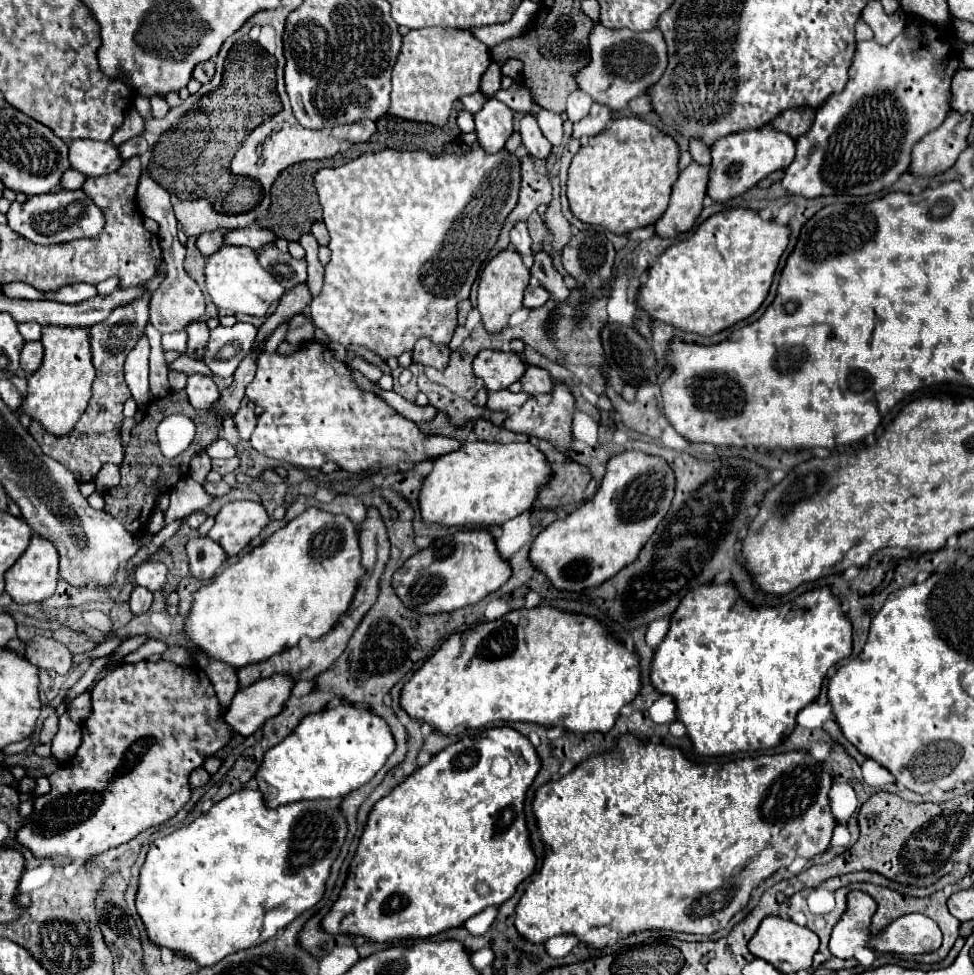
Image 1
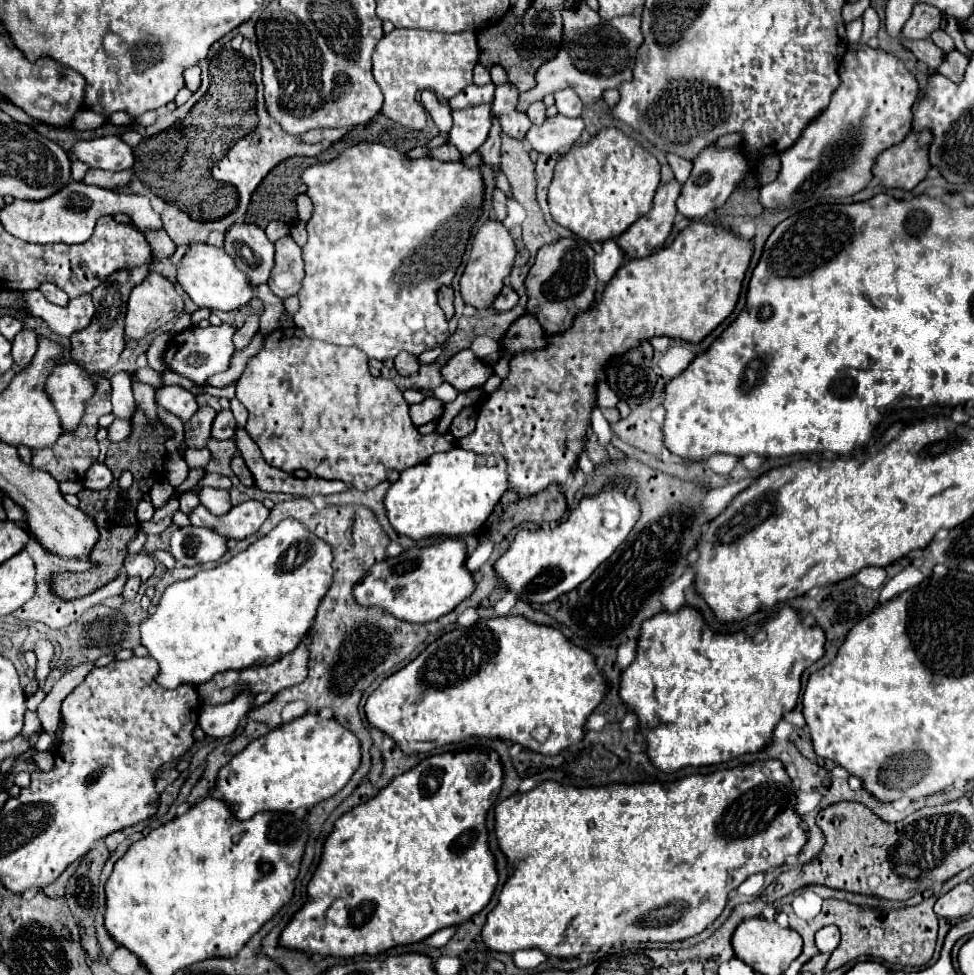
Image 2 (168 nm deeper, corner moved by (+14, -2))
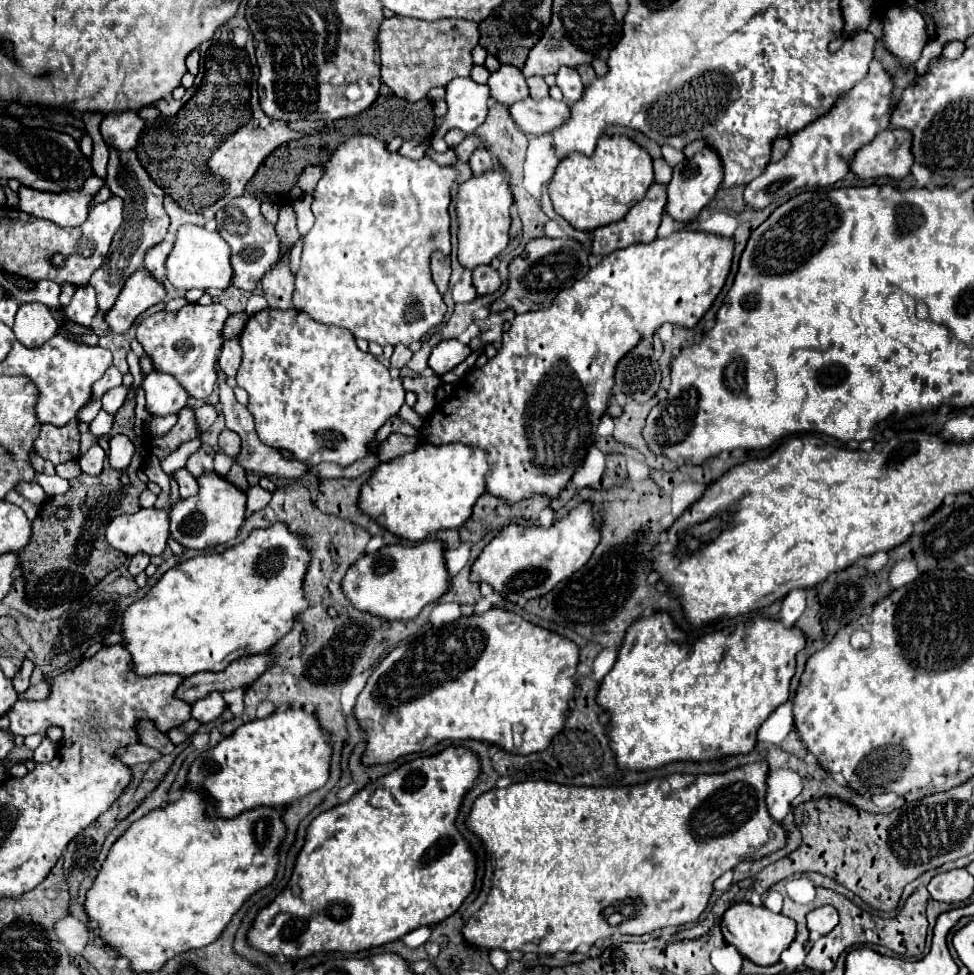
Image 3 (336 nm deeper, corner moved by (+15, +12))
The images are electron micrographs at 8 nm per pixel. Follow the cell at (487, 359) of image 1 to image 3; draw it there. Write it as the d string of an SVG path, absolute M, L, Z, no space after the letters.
M450 339L450 341L442 341L438 343L430 357L428 357L428 367L436 373L436 375L444 375L448 371L452 371L458 363L462 363L466 357L470 355L468 351L468 345L456 341L456 339Z

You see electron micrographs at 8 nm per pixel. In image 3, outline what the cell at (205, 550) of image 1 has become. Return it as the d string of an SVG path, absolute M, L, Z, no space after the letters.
M214 471L202 473L198 479L198 493L172 505L170 533L186 549L208 549L234 539L246 519L246 493L226 481Z

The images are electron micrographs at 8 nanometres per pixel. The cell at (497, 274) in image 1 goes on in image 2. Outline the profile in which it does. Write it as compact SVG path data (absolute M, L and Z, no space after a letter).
M487 221L475 235L471 255L461 277L461 297L475 309L489 309L503 289L503 281L509 277L515 259L515 245L509 231L499 221Z

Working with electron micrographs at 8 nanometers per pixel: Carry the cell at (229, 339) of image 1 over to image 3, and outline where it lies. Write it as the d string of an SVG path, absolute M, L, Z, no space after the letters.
M188 303L178 311L158 311L146 319L136 329L136 339L144 347L146 357L160 373L168 373L180 381L190 397L208 399L216 385L216 359L222 343L222 327L228 317L228 309L220 303L200 305Z

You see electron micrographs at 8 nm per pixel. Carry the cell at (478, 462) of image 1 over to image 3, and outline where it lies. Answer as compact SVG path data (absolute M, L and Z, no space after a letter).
M460 443L450 445L418 445L414 451L380 463L370 479L362 485L360 497L356 501L358 509L374 519L378 525L388 529L392 535L408 541L424 541L426 535L442 529L458 529L472 513L472 503L484 493L484 471L488 471L488 461L484 451Z

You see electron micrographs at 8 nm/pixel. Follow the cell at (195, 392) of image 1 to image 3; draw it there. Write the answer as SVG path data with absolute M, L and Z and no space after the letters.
M148 373L142 389L146 393L146 409L154 417L178 413L188 399L184 389L180 389L180 383L168 373Z

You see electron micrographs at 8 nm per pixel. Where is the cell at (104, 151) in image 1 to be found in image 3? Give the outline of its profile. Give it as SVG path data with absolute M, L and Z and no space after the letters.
M136 111L108 113L102 119L102 137L118 149L134 149L146 121Z

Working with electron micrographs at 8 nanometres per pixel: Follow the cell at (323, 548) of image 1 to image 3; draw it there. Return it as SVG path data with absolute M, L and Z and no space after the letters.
M272 525L268 529L256 529L250 533L250 537L246 541L242 541L236 547L226 549L224 553L208 553L208 555L198 555L194 559L182 561L176 567L168 569L158 583L138 601L134 601L124 613L122 613L122 645L128 649L130 653L130 667L136 675L140 677L150 677L156 673L174 673L180 677L190 677L196 671L222 671L226 669L234 659L246 657L246 655L258 655L258 653L266 653L280 637L284 637L284 633L288 633L288 629L292 629L292 617L296 617L296 613L304 611L308 605L308 601L304 599L304 591L302 591L302 577L308 569L308 551L302 547L300 537L296 537L294 533L288 533L288 529L284 529L284 525Z

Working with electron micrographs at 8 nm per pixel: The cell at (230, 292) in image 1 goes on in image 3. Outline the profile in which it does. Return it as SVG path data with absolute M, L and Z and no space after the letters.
M180 225L176 233L174 247L166 259L166 277L176 289L226 289L232 281L232 265L230 265L230 249L226 241L216 231L206 231L198 225Z

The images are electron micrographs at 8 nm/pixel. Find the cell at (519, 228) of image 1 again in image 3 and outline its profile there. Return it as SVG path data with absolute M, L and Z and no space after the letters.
M478 147L478 149L472 153L472 157L470 157L468 163L470 163L472 173L484 173L484 171L488 171L488 169L494 169L494 163L492 163L490 153L488 153L486 149L482 149L482 147Z

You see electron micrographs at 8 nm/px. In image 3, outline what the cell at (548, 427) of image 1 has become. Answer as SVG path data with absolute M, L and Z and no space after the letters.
M684 227L670 237L654 239L646 245L630 245L602 257L596 269L590 269L576 285L562 289L550 307L514 317L496 357L466 373L456 383L454 393L442 405L436 403L430 417L424 419L422 435L426 443L464 443L484 449L490 465L484 485L486 493L506 503L516 503L532 495L556 499L596 441L596 427L612 399L618 361L640 339L652 339L654 331L664 323L694 327L724 287L732 251L734 241L730 237L706 235Z

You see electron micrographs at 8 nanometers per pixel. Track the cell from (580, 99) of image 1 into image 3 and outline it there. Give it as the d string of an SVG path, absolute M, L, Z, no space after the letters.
M566 65L560 67L560 71L556 73L556 85L562 89L564 101L568 103L578 101L584 91L584 85L582 85L582 79L576 67L566 67Z

